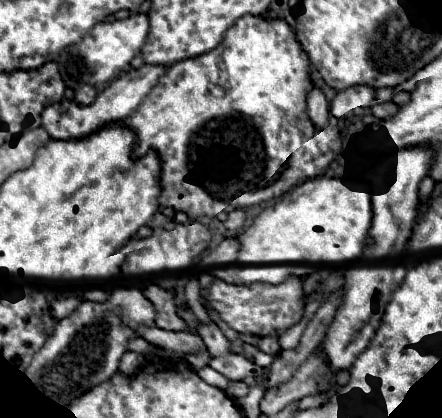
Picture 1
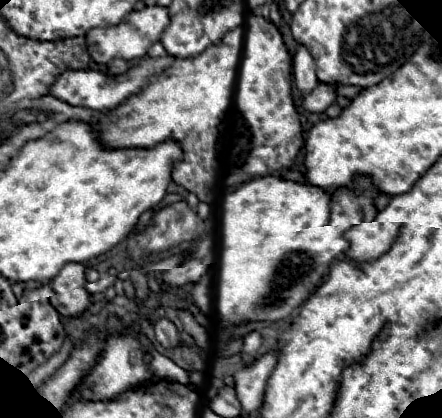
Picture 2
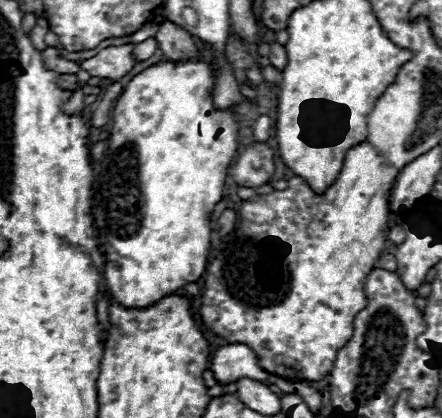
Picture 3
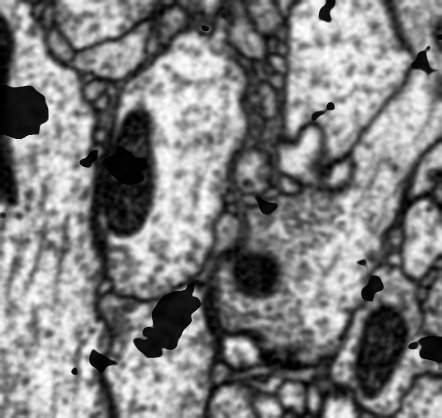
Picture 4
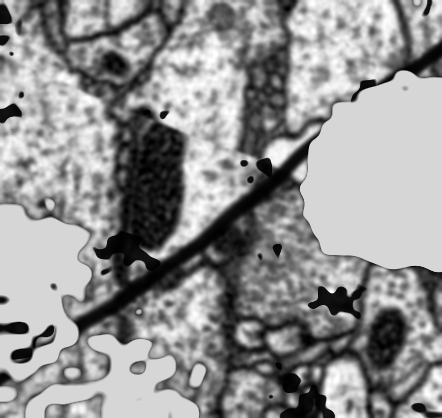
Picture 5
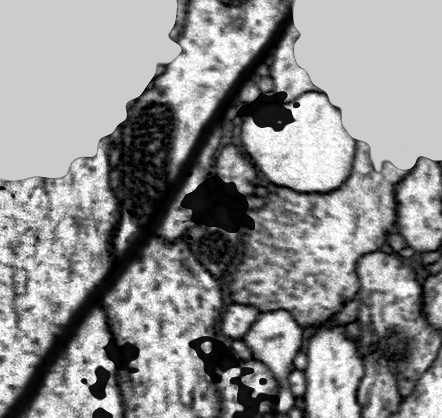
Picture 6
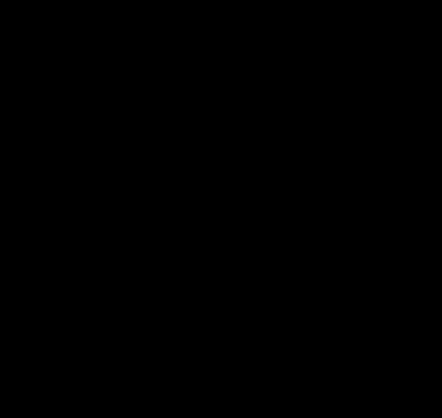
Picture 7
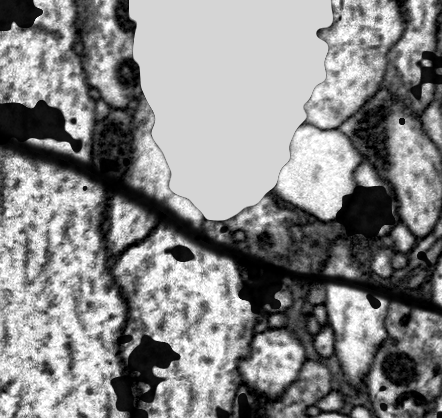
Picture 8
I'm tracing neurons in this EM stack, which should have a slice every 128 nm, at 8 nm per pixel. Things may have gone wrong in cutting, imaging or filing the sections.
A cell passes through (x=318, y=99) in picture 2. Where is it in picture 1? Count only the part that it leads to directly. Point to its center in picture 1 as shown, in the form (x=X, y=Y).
(x=357, y=98)

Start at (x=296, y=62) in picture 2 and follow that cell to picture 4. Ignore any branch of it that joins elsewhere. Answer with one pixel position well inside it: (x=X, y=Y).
(x=270, y=409)

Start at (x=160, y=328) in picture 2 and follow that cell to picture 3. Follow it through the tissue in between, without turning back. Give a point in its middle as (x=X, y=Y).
(x=176, y=44)

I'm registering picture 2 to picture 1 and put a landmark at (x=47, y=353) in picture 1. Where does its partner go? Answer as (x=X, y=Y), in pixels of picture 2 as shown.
(x=52, y=366)

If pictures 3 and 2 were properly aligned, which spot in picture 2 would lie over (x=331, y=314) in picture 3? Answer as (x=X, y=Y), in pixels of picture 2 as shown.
(x=227, y=60)

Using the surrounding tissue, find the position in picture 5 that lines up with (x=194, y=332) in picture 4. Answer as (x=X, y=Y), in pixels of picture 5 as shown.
(x=198, y=325)

